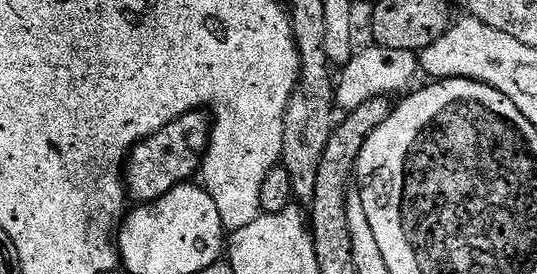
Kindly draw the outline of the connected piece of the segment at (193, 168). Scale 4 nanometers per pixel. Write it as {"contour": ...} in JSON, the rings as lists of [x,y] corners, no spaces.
{"contour":[[[197,110],[179,116],[174,122],[162,126],[154,134],[140,140],[128,153],[124,166],[126,192],[140,204],[151,204],[162,194],[170,194],[174,186],[189,183],[192,176],[204,166],[204,154],[208,151],[208,139],[212,133],[209,117]]]}

